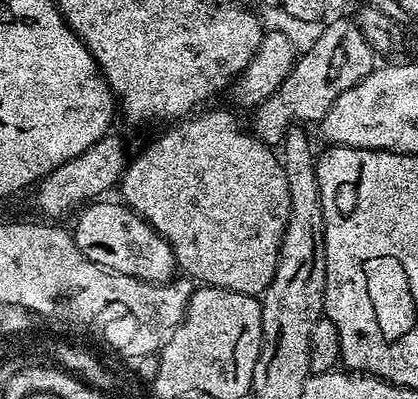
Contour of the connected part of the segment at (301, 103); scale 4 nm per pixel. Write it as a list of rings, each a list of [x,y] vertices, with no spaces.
[[[346,17],[329,23],[321,28],[323,31],[319,33],[318,40],[303,55],[301,52],[297,56],[293,69],[278,86],[278,91],[253,108],[252,133],[271,149],[281,144],[288,129],[295,124],[317,124],[324,117],[324,113],[328,113],[332,101],[340,97],[340,93],[364,81],[364,77],[368,77],[368,73],[376,66],[376,52],[353,18]]]

